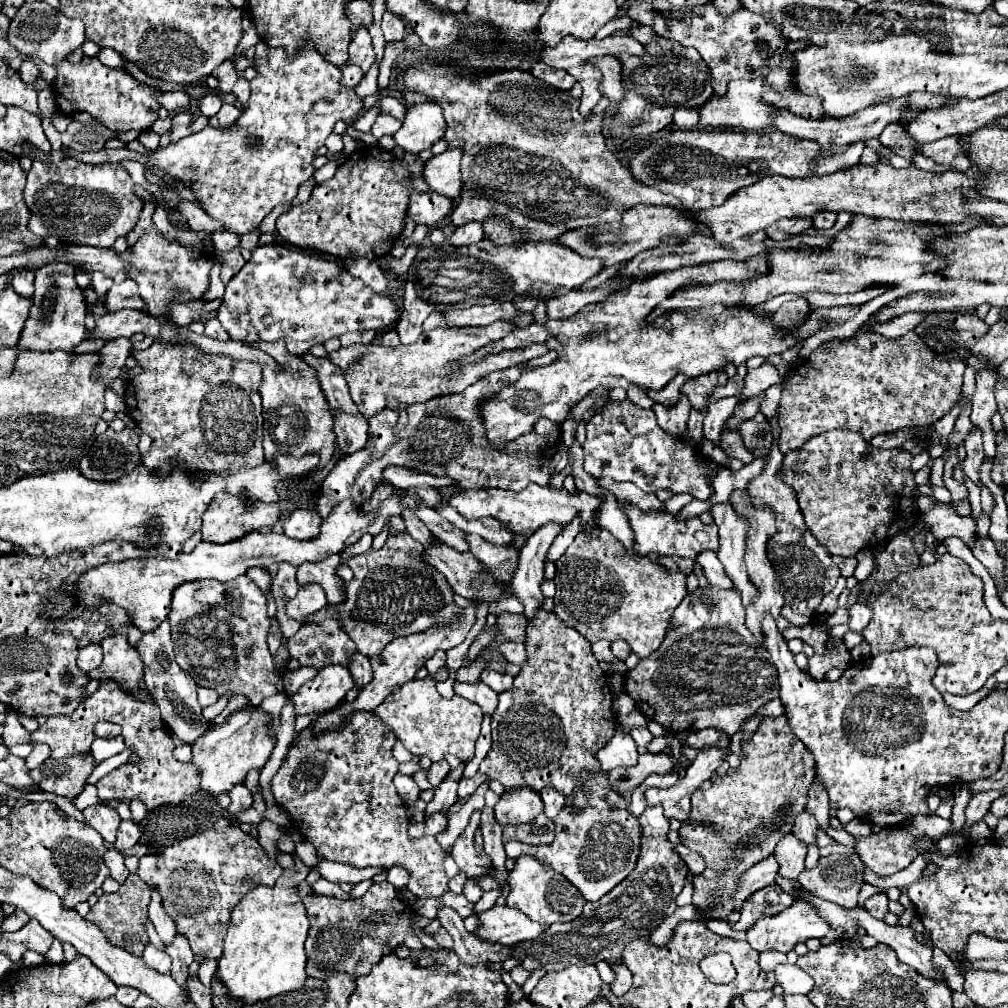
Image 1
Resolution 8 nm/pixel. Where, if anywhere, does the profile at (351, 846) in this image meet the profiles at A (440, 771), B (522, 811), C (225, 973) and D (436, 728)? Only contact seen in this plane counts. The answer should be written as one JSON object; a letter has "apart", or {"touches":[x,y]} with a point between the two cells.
{"A":"apart","B":"apart","C":{"touches":[353,865]},"D":{"touches":[385,723]}}

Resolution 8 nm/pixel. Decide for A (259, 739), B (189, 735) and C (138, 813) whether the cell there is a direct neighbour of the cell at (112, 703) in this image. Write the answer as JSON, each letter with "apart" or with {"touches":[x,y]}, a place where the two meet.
{"A":{"touches":[196,775]},"B":{"touches":[161,716]},"C":{"touches":[141,801]}}

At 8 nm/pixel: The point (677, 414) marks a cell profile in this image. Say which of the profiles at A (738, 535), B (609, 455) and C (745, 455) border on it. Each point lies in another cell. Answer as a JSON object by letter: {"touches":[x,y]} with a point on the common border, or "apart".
{"A":"apart","B":{"touches":[660,427]},"C":"apart"}

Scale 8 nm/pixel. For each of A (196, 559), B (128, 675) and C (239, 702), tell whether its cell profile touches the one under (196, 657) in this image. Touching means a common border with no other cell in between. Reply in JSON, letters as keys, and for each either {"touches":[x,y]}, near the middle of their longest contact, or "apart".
{"A":{"touches":[198,579]},"B":"apart","C":{"touches":[244,695]}}

